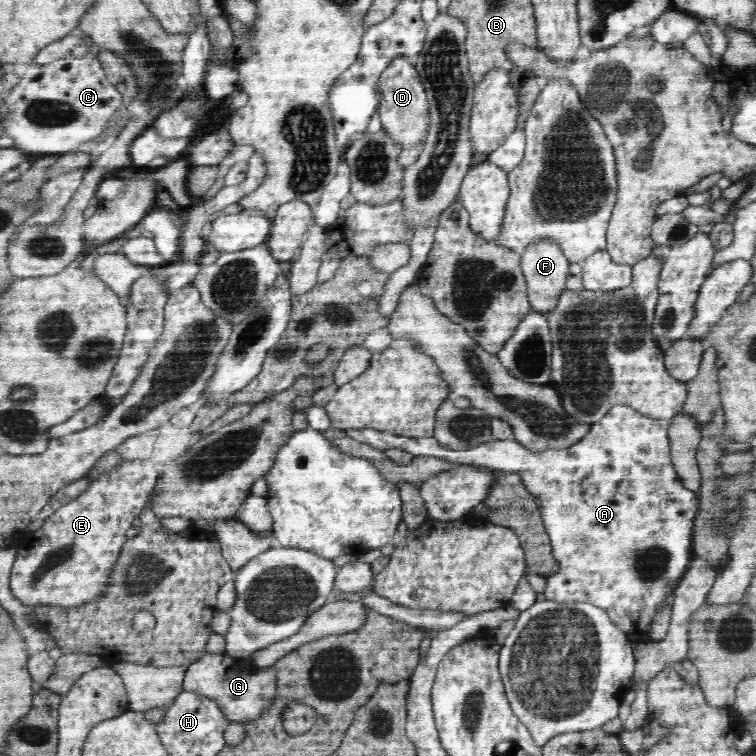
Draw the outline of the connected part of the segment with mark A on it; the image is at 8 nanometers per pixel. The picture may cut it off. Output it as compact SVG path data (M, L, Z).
M616 405L608 411L608 414L606 414L604 418L591 424L590 432L588 432L580 442L576 442L576 444L572 444L572 446L568 446L568 448L562 450L542 450L542 452L532 452L513 438L510 440L493 439L480 446L472 446L472 448L468 450L452 450L451 448L442 446L433 436L430 438L408 438L369 428L347 428L345 432L348 437L383 451L399 448L413 454L415 457L434 456L451 463L487 466L496 471L518 473L521 476L524 489L526 489L528 493L536 495L536 498L539 498L539 513L541 514L541 519L549 536L552 547L551 555L559 562L559 569L554 574L546 577L546 588L544 590L546 599L553 600L554 602L587 602L588 604L593 604L605 610L611 621L628 635L630 642L634 643L642 642L642 640L651 640L650 624L654 622L654 616L656 616L656 612L658 612L662 606L667 606L668 608L673 607L674 592L686 574L690 559L693 555L693 526L696 513L698 512L698 494L696 491L690 491L684 487L679 475L674 470L670 457L667 433L670 423L671 419L650 418L648 415L638 412L628 405Z

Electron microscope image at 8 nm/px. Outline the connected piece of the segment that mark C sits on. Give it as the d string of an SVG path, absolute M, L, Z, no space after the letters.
M69 53L45 65L32 63L20 82L4 95L10 109L2 122L4 134L12 137L14 148L26 153L62 155L86 149L123 106L122 98L107 79L102 63L92 54L76 58Z

